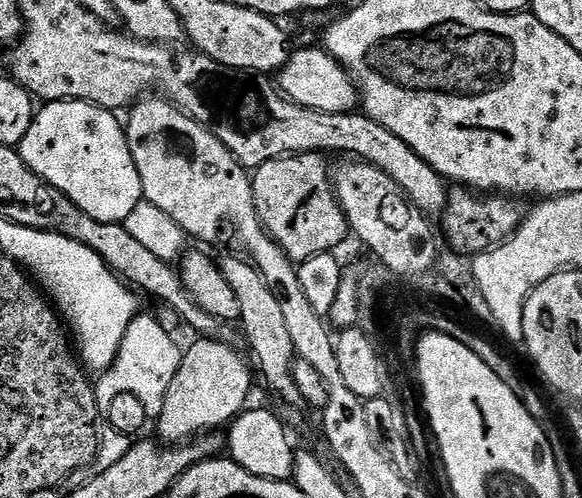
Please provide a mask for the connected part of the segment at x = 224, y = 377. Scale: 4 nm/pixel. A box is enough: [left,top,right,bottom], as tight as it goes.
[158,337,253,445]

